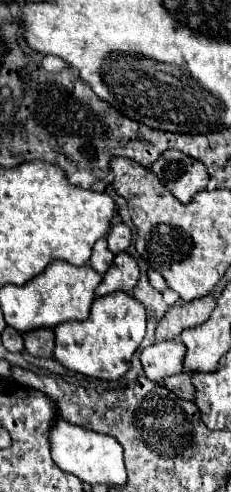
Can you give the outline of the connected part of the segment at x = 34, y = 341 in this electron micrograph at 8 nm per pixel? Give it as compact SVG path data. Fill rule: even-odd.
M39 329L39 331L27 331L23 335L25 341L25 351L33 357L53 357L53 347L55 347L55 335L53 329Z

